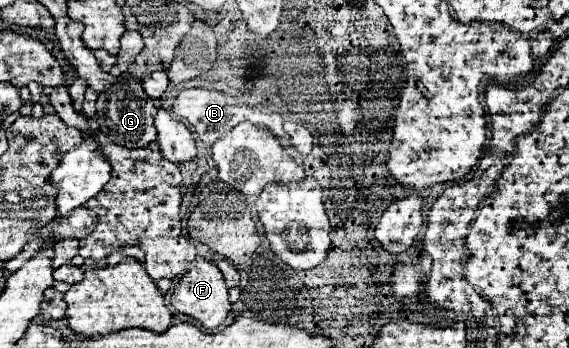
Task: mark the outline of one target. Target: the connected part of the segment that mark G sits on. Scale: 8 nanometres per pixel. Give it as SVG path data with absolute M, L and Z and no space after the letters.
M124 77L110 85L110 89L102 91L96 101L96 121L100 127L102 137L108 143L116 145L126 145L130 149L134 147L146 147L148 143L156 141L156 127L154 127L154 117L156 117L156 105L150 97L146 97L142 81L134 77Z

